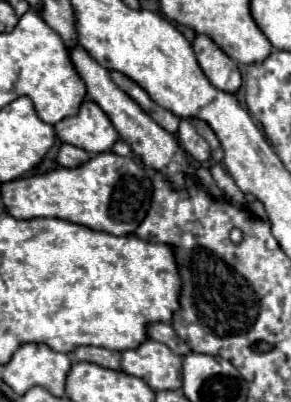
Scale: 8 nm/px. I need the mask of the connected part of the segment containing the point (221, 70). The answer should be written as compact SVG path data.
M196 34L192 48L202 72L218 90L236 92L240 88L242 78L238 64L226 52L222 52L222 48L212 38L206 34Z

